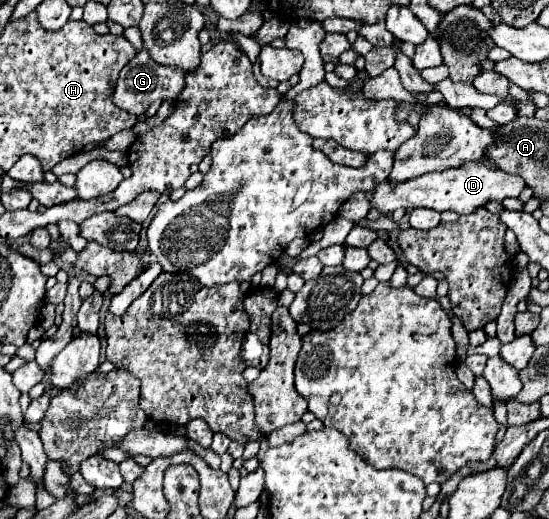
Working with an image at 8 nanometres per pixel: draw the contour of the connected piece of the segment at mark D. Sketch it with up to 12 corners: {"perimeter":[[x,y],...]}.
{"perimeter":[[484,161],[380,183],[382,213],[428,207],[470,215],[526,183]]}

